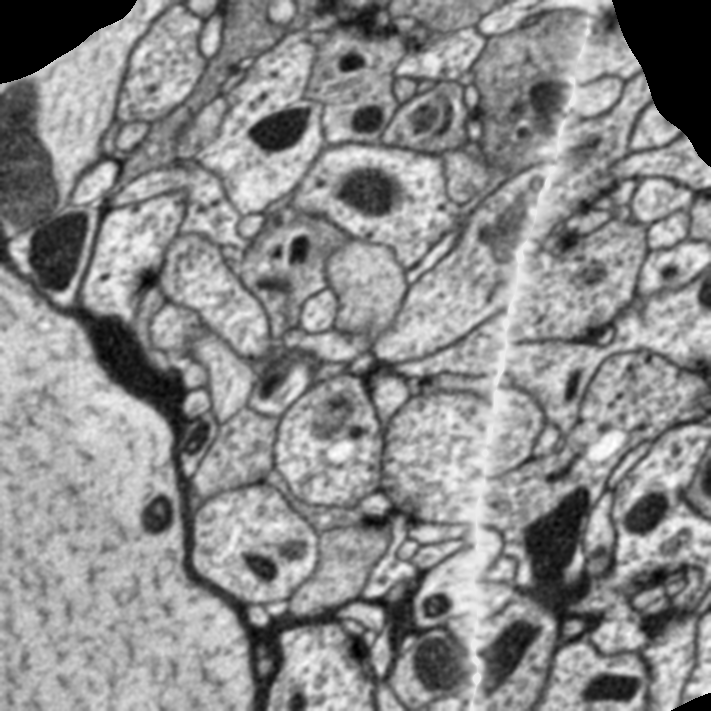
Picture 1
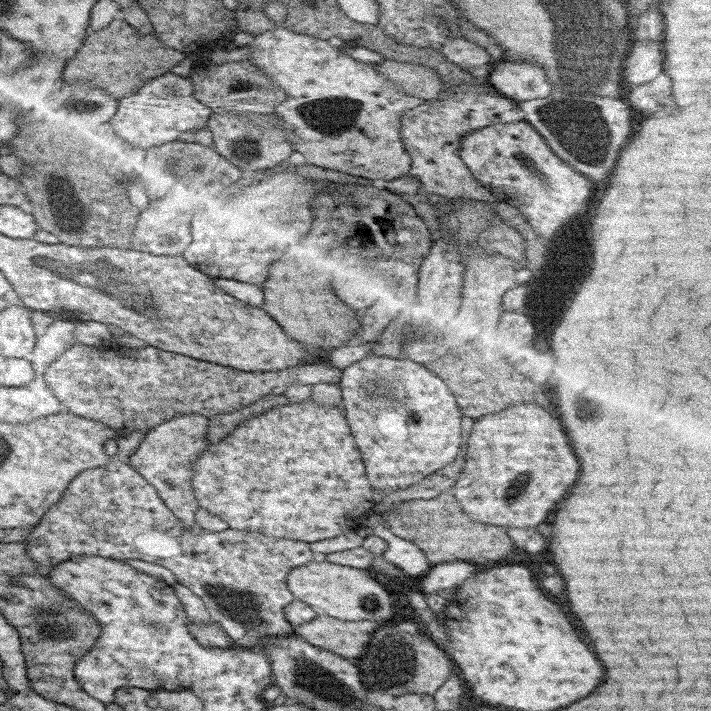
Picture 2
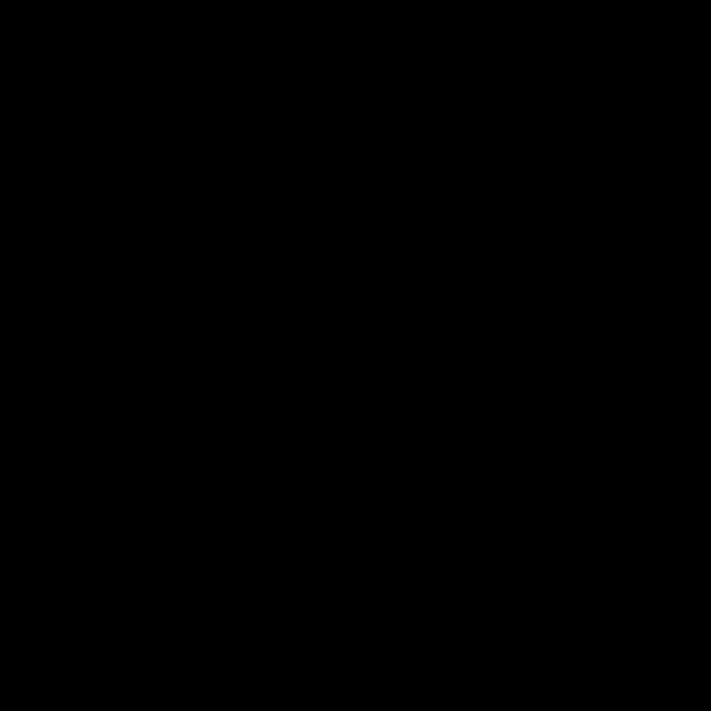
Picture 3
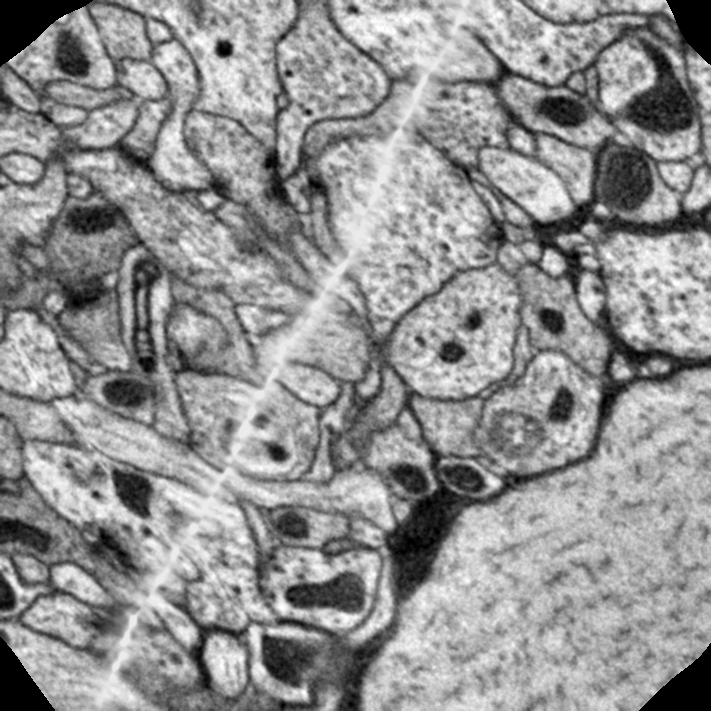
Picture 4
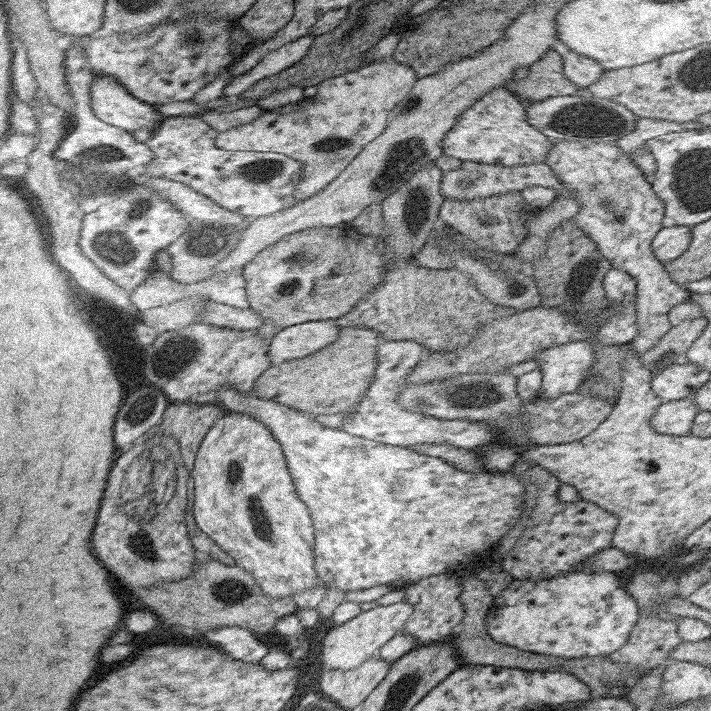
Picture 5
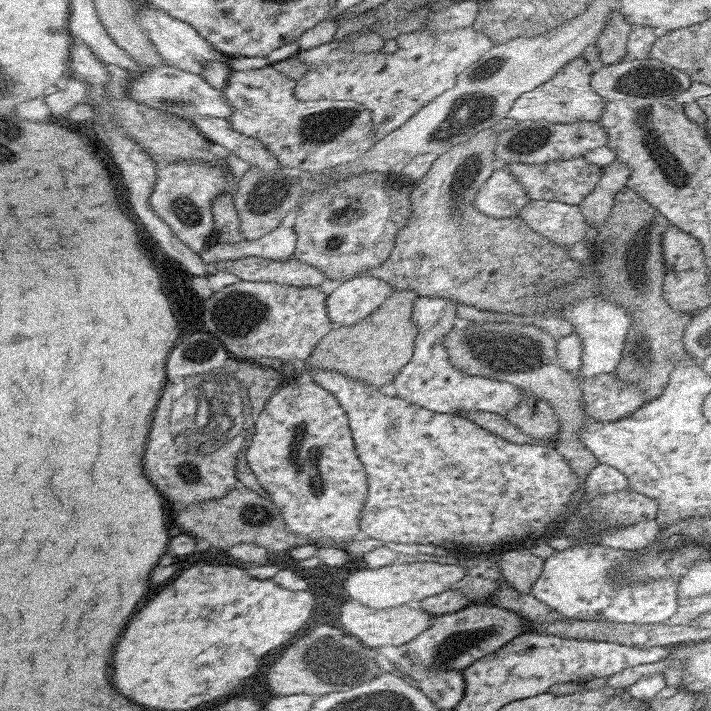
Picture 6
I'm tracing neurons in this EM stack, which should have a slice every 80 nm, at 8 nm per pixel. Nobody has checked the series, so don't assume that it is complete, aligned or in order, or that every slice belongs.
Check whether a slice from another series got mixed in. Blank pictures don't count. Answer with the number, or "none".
none

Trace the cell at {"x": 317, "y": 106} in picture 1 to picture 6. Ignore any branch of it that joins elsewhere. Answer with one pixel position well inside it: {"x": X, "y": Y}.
{"x": 422, "y": 66}

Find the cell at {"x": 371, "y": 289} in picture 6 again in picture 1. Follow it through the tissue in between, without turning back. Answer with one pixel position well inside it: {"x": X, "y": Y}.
{"x": 320, "y": 312}

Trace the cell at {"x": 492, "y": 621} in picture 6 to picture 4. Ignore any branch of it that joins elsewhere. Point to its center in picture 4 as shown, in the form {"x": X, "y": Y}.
{"x": 558, "y": 110}

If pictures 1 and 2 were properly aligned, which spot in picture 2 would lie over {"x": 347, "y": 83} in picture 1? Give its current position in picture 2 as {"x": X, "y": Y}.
{"x": 252, "y": 102}

